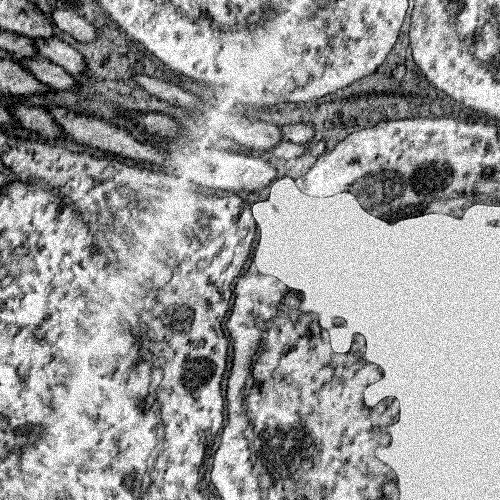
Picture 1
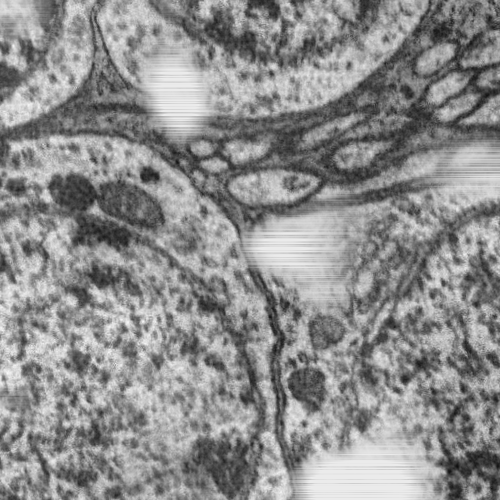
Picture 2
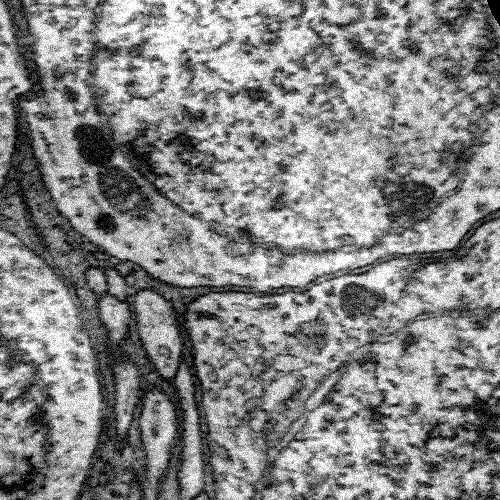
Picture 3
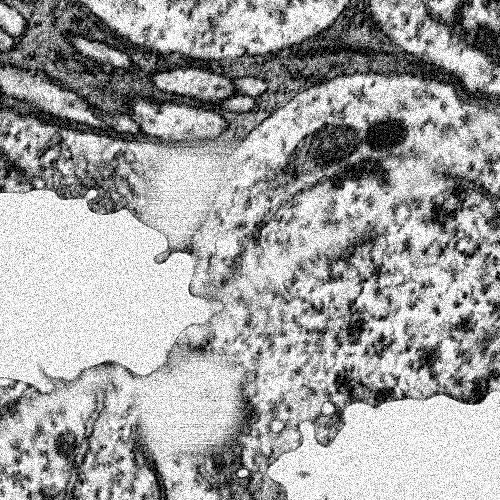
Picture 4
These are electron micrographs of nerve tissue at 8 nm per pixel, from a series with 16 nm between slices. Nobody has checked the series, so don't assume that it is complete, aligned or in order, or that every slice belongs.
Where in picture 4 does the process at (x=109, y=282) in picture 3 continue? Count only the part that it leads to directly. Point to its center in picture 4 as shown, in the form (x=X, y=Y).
(x=240, y=103)

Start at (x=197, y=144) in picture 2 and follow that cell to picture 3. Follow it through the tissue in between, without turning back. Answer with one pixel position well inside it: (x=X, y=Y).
(x=96, y=280)

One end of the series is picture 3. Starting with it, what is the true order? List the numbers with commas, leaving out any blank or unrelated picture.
3, 2, 1, 4

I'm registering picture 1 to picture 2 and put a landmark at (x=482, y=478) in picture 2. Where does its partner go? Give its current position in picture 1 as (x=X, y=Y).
(x=33, y=449)

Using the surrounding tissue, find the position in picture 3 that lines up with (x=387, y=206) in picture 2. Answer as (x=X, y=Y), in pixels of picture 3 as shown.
(x=216, y=435)

